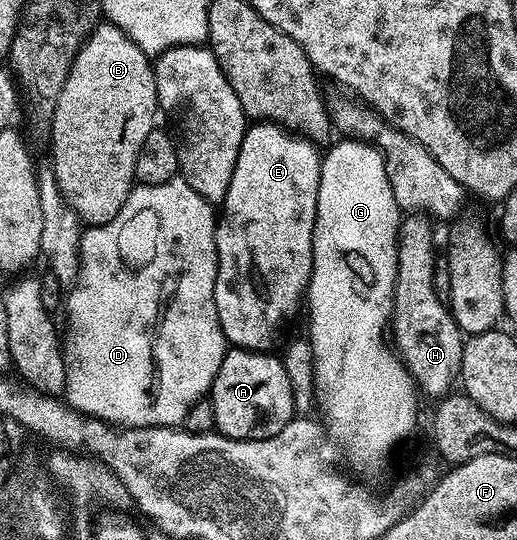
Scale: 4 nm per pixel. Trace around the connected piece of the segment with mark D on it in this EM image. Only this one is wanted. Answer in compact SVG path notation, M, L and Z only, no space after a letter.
M177 178L161 184L140 184L133 187L126 198L122 210L110 222L89 227L82 236L81 280L80 290L67 297L66 308L72 311L72 324L76 327L76 345L70 348L71 360L66 374L66 386L63 395L67 403L85 416L97 416L107 420L113 426L125 428L175 428L183 425L186 410L194 406L194 402L205 399L211 393L212 383L218 374L218 366L222 366L222 358L226 351L224 331L218 322L218 310L214 302L214 286L216 285L216 221L218 212L208 203L198 190L189 186L183 178Z

